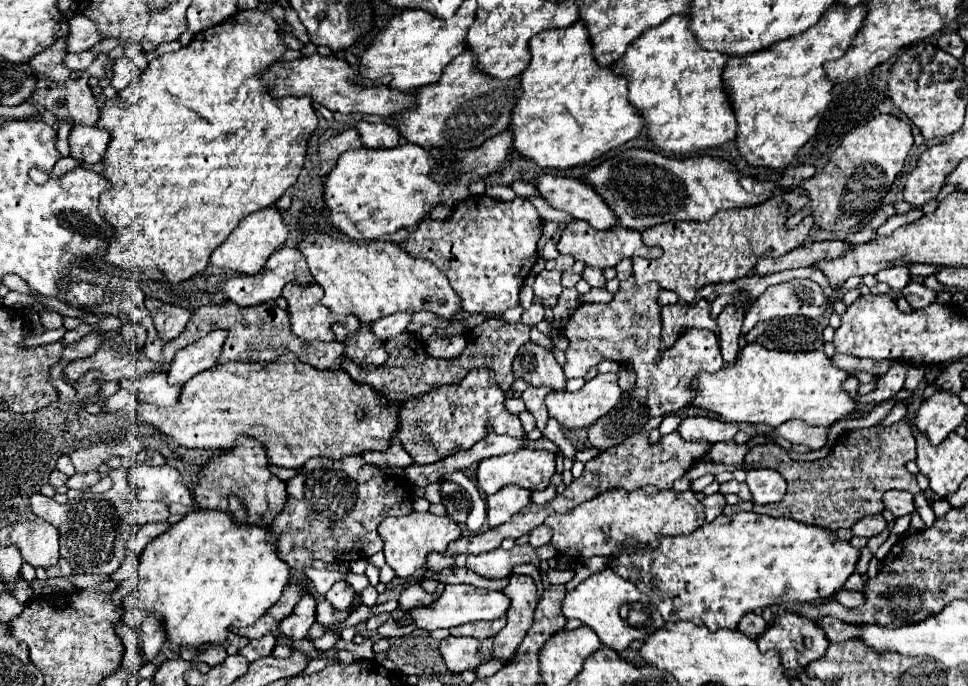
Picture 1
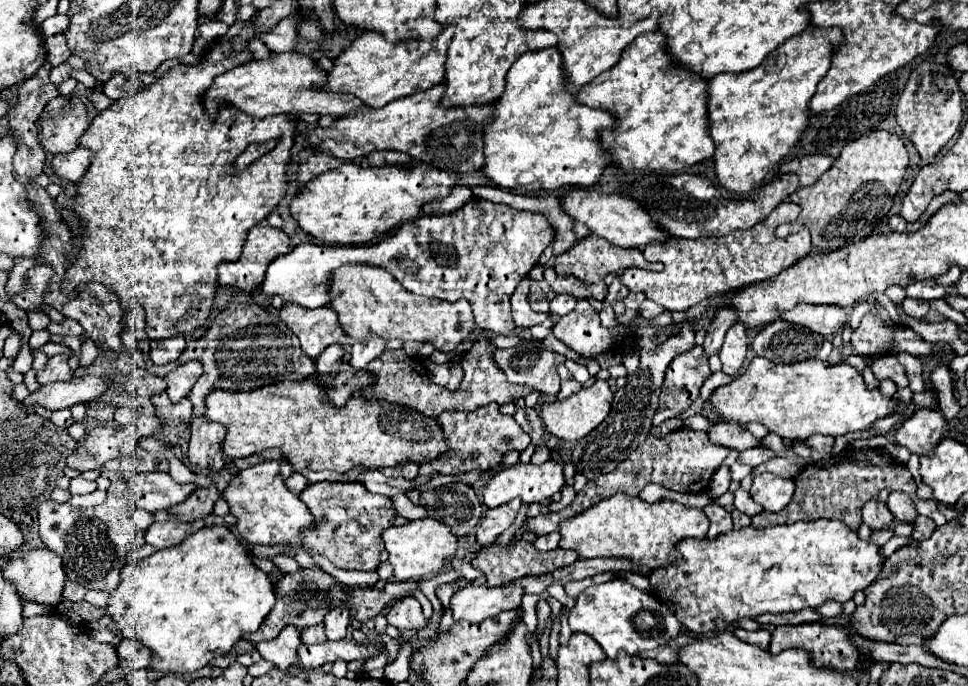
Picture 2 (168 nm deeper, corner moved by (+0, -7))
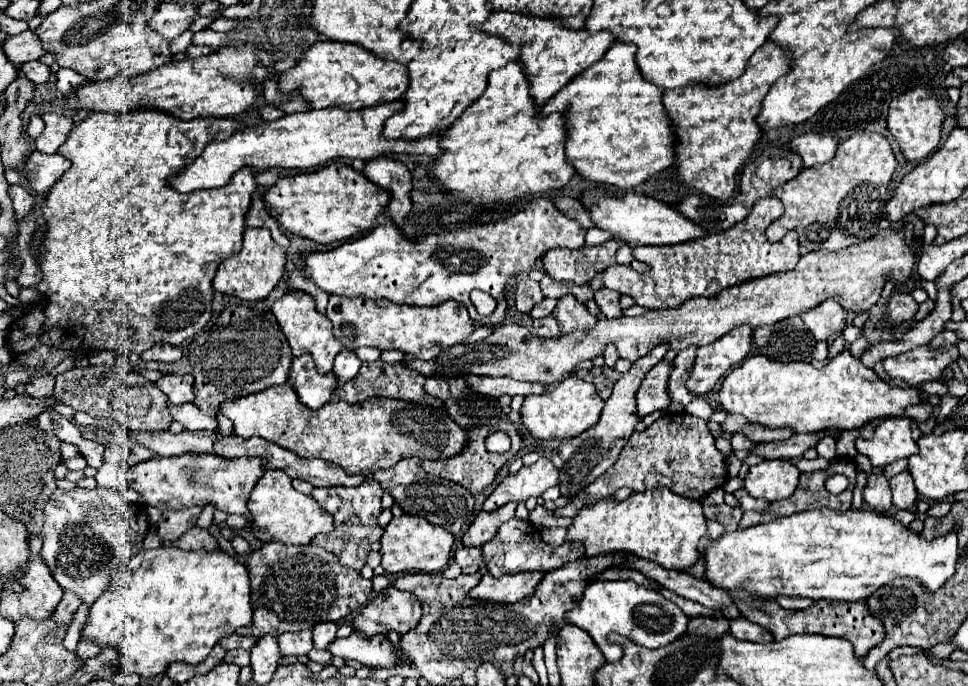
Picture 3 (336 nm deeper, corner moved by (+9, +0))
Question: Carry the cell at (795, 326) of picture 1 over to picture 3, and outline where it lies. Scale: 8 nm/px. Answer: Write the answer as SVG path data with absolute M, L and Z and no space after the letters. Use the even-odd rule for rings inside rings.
M800 316L782 320L754 330L754 348L758 354L778 362L808 360L814 352L816 340Z

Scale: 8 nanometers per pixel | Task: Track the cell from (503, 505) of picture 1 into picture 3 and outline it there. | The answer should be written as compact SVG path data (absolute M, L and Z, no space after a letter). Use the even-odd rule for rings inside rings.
M506 504L506 508L498 508L498 512L484 512L484 510L478 512L474 522L462 536L462 544L464 546L484 546L486 542L490 542L496 536L498 528L510 518L514 518L516 506L518 504Z

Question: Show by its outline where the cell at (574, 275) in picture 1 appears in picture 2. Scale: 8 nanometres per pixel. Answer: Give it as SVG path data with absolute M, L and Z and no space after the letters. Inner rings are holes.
M561 293L561 295L555 295L553 301L551 301L551 309L549 313L555 313L555 315L565 315L569 313L575 305L577 305L577 297L569 295L569 293Z

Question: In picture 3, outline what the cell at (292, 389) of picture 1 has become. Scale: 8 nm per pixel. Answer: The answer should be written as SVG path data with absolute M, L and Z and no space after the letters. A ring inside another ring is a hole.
M288 382L242 400L226 402L220 410L234 422L236 436L260 436L300 458L322 458L332 462L350 476L370 476L380 468L392 468L398 460L408 456L420 456L422 460L452 458L468 444L466 430L462 430L442 408L428 408L392 398L374 398L362 404L338 400L328 402L318 410L310 410L298 400Z

